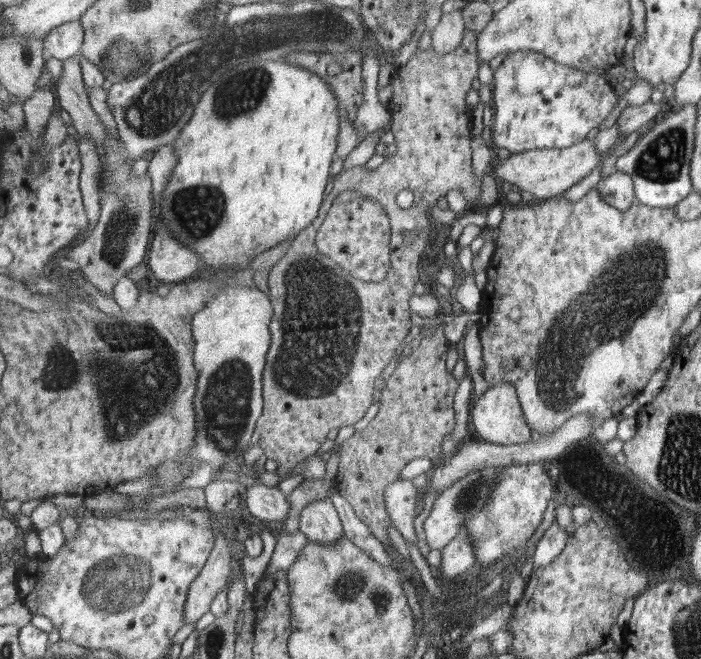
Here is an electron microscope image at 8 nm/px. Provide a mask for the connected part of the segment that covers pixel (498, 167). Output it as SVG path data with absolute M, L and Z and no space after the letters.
M583 140L565 149L539 149L511 155L501 164L498 163L497 149L493 148L495 163L492 173L497 181L516 185L519 190L531 193L537 199L552 200L559 198L575 184L583 182L603 161L604 154L598 150L595 140Z

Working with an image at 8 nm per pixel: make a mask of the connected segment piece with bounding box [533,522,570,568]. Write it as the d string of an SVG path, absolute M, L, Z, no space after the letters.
M555 522L550 530L546 530L536 543L533 566L541 568L541 566L547 566L547 564L554 562L566 550L569 540L569 532Z

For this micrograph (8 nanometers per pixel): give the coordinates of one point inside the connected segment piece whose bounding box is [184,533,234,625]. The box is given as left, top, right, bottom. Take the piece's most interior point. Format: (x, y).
(213, 578)

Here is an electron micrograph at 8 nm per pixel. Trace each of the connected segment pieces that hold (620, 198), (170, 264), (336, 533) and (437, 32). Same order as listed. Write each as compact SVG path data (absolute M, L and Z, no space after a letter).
M619 170L600 180L595 189L601 199L619 210L629 210L636 200L634 181L626 172Z
M156 224L156 234L149 254L149 267L154 276L165 283L183 281L191 274L195 274L201 266L201 260L195 252L185 248L177 242L171 232L163 228L163 224Z
M330 497L313 500L300 512L299 534L319 544L335 544L346 536L343 521Z
M463 10L442 13L437 25L430 33L430 45L433 50L450 53L461 45L466 29Z

